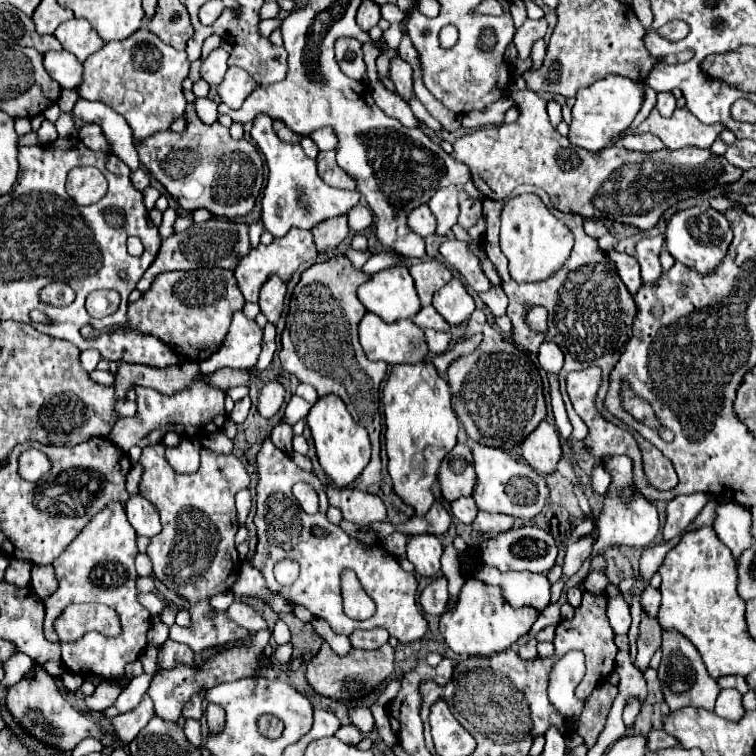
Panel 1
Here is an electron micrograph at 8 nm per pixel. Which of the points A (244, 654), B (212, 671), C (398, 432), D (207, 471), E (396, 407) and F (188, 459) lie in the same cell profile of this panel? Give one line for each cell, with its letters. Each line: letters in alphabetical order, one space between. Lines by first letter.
A B
C E
D
F

